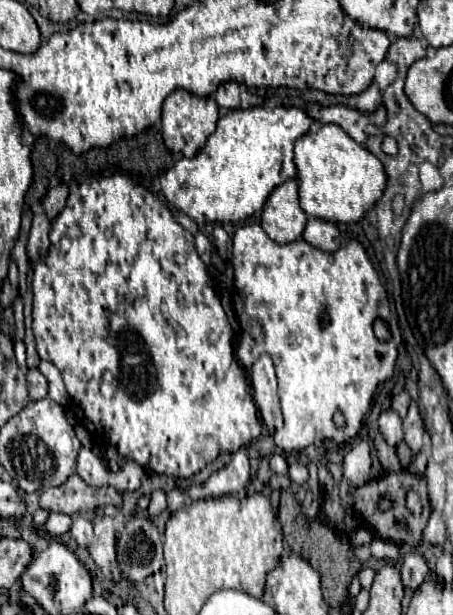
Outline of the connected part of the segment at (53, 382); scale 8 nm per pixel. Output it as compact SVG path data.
M40 362L38 368L48 378L48 384L50 384L48 396L54 402L58 402L60 406L66 406L68 404L68 392L66 392L66 386L64 386L64 380L62 380L58 368L54 368L54 364L50 364L50 362Z

